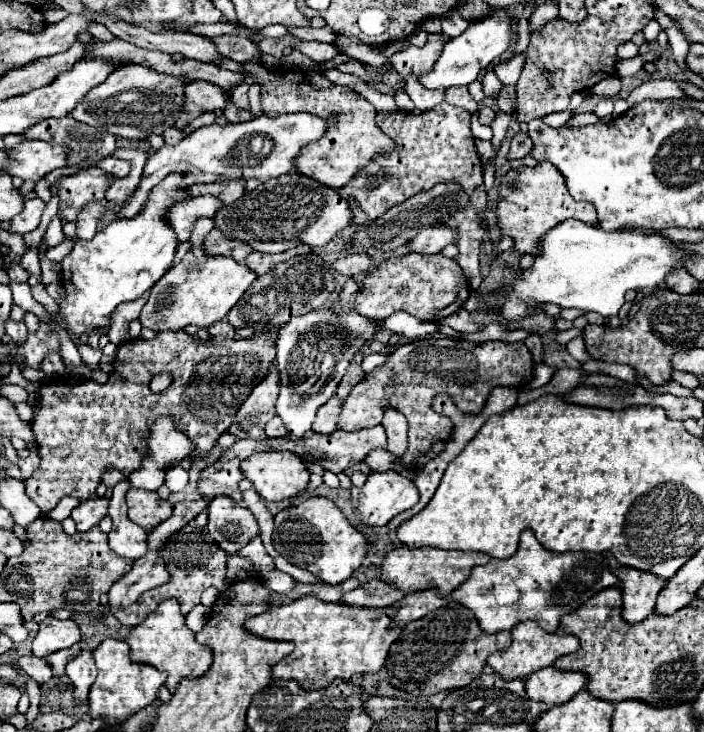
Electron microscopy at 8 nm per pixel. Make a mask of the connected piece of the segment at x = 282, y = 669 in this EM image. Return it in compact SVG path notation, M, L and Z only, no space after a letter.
M305 595L299 597L291 603L277 605L261 615L249 617L245 621L245 627L249 627L251 633L265 637L265 639L279 639L279 641L293 641L295 651L289 653L283 661L279 661L273 667L273 677L275 679L297 679L303 683L303 687L327 687L333 679L341 677L349 681L353 675L363 675L363 673L377 673L389 653L391 643L397 639L401 633L399 627L393 625L393 617L397 615L397 607L351 607L345 603L327 603L321 601L315 595Z

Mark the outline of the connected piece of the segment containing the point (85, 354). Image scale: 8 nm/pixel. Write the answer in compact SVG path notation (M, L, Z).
M75 339L75 345L77 345L77 349L79 349L79 353L81 353L81 359L87 363L87 367L91 367L91 369L95 369L97 365L99 365L99 359L101 359L101 355L103 355L103 351L97 347L91 347L89 343L83 343L81 339Z

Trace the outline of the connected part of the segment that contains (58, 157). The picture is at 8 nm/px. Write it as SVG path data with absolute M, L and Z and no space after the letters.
M41 139L23 141L21 145L7 149L11 163L5 171L13 177L21 177L23 181L39 181L49 171L57 167L65 167L69 159L69 147L51 145Z

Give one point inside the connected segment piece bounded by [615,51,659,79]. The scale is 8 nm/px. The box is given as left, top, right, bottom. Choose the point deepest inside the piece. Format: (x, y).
(626, 67)

